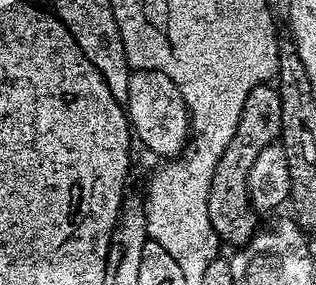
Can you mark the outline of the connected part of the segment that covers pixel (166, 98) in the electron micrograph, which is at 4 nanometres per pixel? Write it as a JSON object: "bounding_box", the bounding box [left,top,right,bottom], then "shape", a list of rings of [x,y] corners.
{"bounding_box":[126,68,190,158],"shape":[[[138,68],[132,72],[128,83],[126,115],[135,139],[140,140],[160,158],[176,158],[185,151],[190,129],[188,107],[174,82],[158,70]]]}

